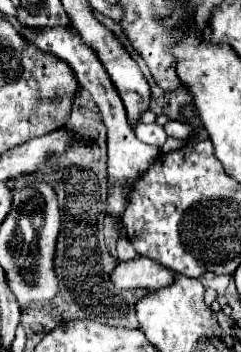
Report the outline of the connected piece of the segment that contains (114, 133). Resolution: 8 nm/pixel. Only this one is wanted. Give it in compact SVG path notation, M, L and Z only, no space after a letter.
M22 26L22 34L42 52L50 52L54 56L58 56L60 60L64 60L78 84L88 90L92 94L92 98L96 100L102 120L108 128L108 178L110 178L110 192L108 192L108 214L114 216L120 224L122 218L122 206L126 206L126 192L128 186L132 186L138 180L138 174L142 174L142 170L146 170L146 166L150 166L150 162L154 162L154 158L158 158L160 150L138 142L138 138L134 138L134 130L132 124L126 118L126 110L122 104L122 98L118 96L118 92L114 90L114 84L110 82L104 66L98 62L98 58L94 58L94 52L90 48L86 48L86 44L78 38L78 34L74 34L74 30L70 30L70 26L60 26L54 30L42 30L42 34L34 34L34 30L26 30L26 26Z

